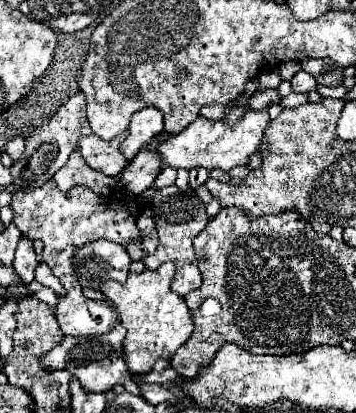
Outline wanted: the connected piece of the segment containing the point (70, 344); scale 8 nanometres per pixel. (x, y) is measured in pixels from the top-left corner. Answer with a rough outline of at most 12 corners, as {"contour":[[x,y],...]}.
{"contour":[[125,328],[65,336],[41,362],[65,368],[89,392],[135,380]]}

